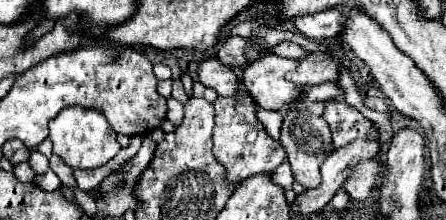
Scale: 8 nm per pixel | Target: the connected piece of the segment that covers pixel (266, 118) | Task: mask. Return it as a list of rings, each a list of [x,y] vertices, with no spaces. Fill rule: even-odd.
[[[259,108],[257,119],[264,126],[265,130],[274,140],[279,140],[283,115],[279,111],[270,111]]]

